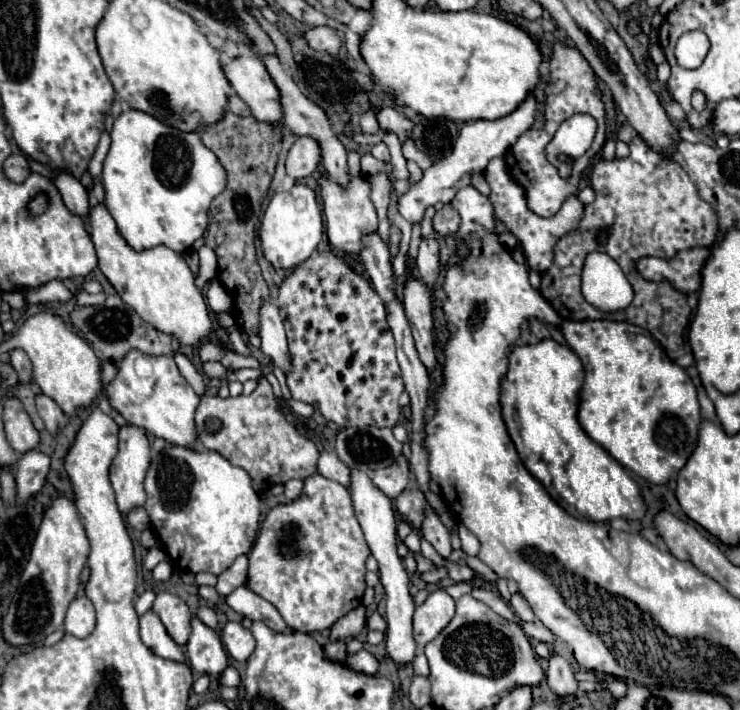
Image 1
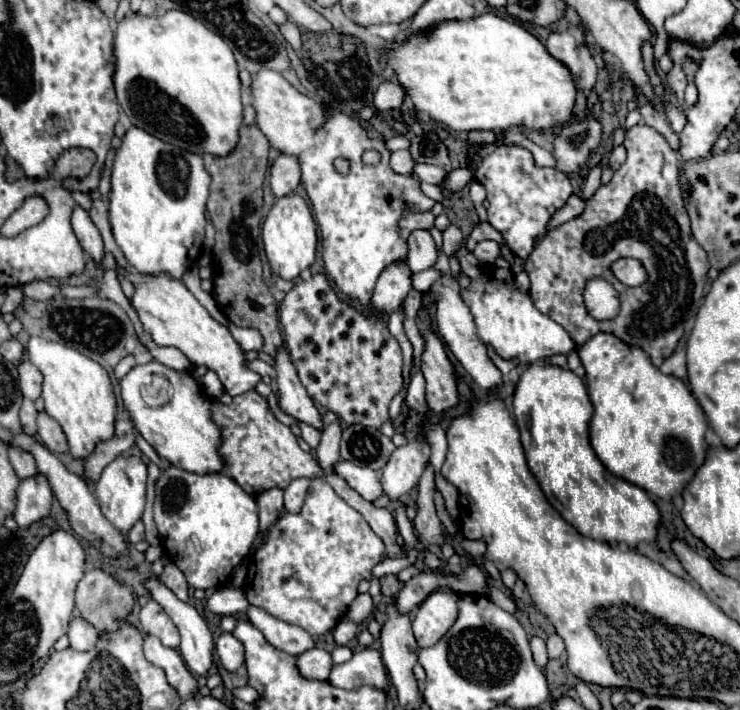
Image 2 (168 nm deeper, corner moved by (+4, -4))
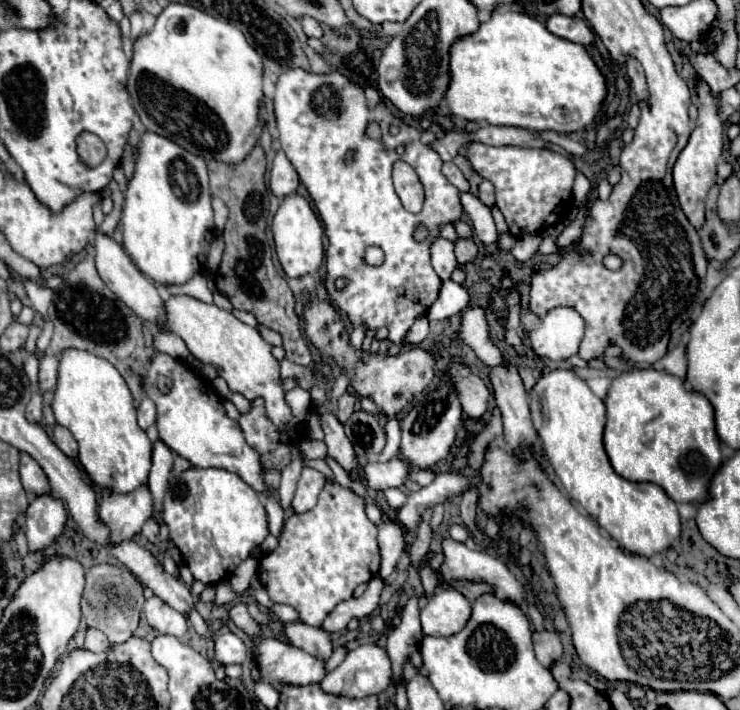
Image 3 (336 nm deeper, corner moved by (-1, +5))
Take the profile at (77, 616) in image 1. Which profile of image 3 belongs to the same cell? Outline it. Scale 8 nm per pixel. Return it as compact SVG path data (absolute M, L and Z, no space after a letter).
M87 627L87 633L85 633L85 649L89 651L95 651L95 653L103 653L107 647L109 647L109 639L103 635L103 631L95 629L95 627Z

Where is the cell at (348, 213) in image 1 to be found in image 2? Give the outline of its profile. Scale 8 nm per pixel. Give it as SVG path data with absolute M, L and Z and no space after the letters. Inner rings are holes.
M262 68L252 82L252 106L258 116L258 128L268 138L270 146L282 154L290 154L298 160L302 170L302 184L306 188L306 194L310 198L314 218L320 228L320 242L322 242L322 260L328 278L336 284L336 288L346 294L350 300L354 300L360 306L368 306L370 298L374 294L374 284L380 272L394 262L406 262L406 248L408 242L400 236L398 222L402 220L404 212L430 212L434 208L434 200L428 198L420 190L420 180L414 174L396 174L390 168L390 150L384 146L384 140L372 140L368 136L368 130L354 120L352 116L338 112L328 114L322 102L314 100L312 96L306 96L298 92L282 74L270 72L268 68ZM366 150L378 150L382 154L382 160L378 166L366 166L362 162L362 154ZM336 158L348 158L350 160L350 174L342 176L334 170Z

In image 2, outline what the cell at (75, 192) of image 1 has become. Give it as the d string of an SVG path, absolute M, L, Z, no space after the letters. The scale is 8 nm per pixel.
M76 206L74 214L72 214L72 228L82 244L82 248L92 256L92 260L96 264L102 262L104 258L104 244L102 244L102 236L98 232L98 228L92 224L90 216L86 210L82 210L80 206Z

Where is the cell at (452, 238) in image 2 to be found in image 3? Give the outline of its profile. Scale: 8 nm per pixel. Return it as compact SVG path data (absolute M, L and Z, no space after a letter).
M459 237L457 241L455 241L455 257L457 257L457 261L461 263L461 265L465 265L465 263L469 263L469 261L473 261L475 257L477 257L477 245L473 243L473 239L463 239L463 237Z

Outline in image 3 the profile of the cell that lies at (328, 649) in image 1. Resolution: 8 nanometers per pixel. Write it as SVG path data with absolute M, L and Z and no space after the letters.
M261 639L255 651L259 655L261 677L275 687L279 687L279 683L319 683L327 673L323 659L277 639Z

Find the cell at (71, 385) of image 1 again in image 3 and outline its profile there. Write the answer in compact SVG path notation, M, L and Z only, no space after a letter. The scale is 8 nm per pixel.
M73 347L63 349L59 353L53 413L57 423L67 427L77 439L79 463L97 485L129 493L147 483L151 441L137 425L133 397L125 379L107 359Z

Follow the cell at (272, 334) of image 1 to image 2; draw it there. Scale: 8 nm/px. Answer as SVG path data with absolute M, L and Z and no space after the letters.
M282 346L278 350L278 354L274 356L274 360L276 360L276 372L278 372L276 388L280 392L282 412L298 418L304 424L314 426L316 430L322 430L324 428L322 416L320 416L314 400L308 396L306 388L298 380L298 374L296 374L296 370L292 366L288 350Z

